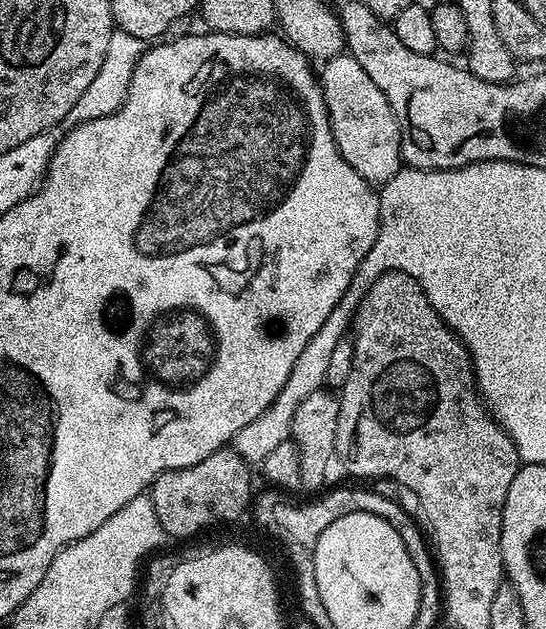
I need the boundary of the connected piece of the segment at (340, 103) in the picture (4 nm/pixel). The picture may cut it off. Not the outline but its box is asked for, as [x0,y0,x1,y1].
[319,55,403,183]

